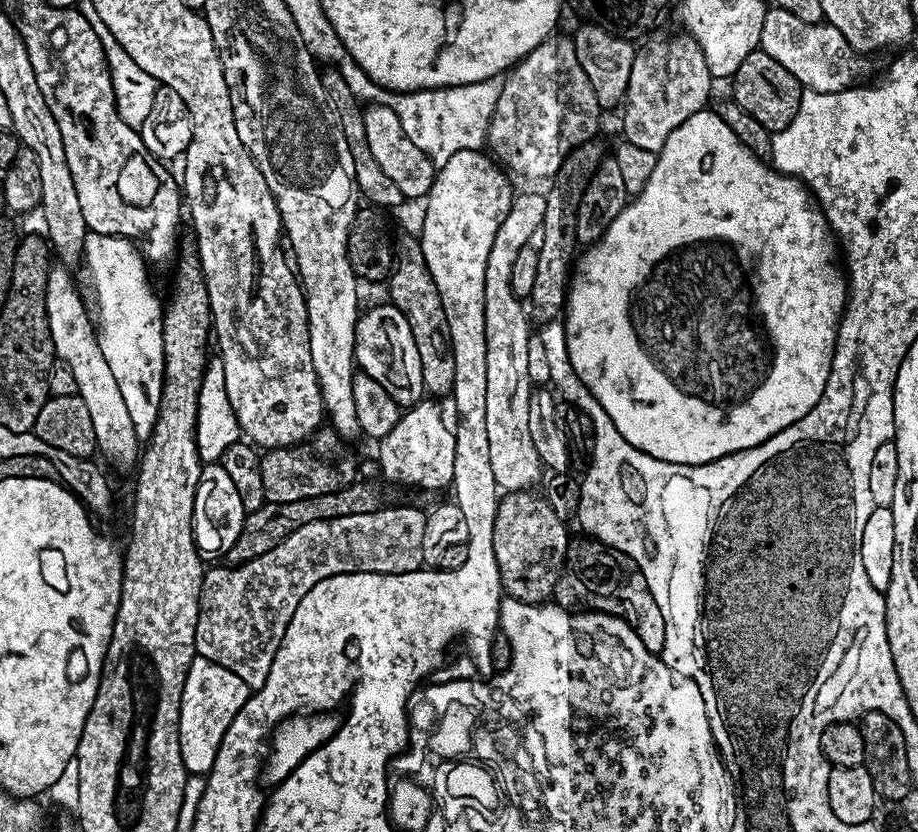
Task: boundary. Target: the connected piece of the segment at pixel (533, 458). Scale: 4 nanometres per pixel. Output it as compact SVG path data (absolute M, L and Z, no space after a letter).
M524 192L521 196L519 193L512 201L510 214L506 214L502 226L498 226L498 232L494 234L494 246L490 246L490 258L486 261L486 438L490 442L490 466L494 469L494 482L497 489L505 493L523 492L539 485L542 480L538 450L534 450L534 442L530 442L530 398L534 385L527 373L529 313L521 297L516 296L510 286L510 270L514 270L514 258L518 258L518 250L529 247L539 233L544 213L546 200L540 192Z

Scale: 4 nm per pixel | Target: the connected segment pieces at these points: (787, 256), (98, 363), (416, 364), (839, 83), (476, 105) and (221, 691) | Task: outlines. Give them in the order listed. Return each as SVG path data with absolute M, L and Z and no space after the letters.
M703 110L691 114L690 118L687 118L673 133L669 134L665 145L662 146L657 155L654 174L650 174L650 182L646 182L646 186L641 192L629 199L628 205L622 210L622 214L618 214L618 218L614 218L610 222L610 226L605 230L599 241L591 245L585 252L588 253L585 254L580 269L578 269L578 264L574 275L571 277L570 291L567 293L566 307L562 313L562 323L566 334L566 346L570 354L570 362L578 374L578 378L588 387L590 394L594 394L594 398L598 398L602 410L606 410L606 414L610 418L610 422L614 422L618 434L622 434L622 438L626 438L626 442L630 442L630 446L634 446L639 452L645 452L654 458L665 460L671 464L709 464L723 456L729 456L735 452L758 446L762 442L769 440L774 434L794 426L794 422L806 418L806 414L810 414L810 410L814 410L814 406L822 398L822 394L826 390L826 382L830 378L832 355L836 349L836 332L840 329L840 318L844 315L844 305L848 302L848 281L841 265L840 268L836 265L836 252L838 256L837 241L828 227L828 220L824 216L824 211L816 203L816 197L812 195L811 191L805 188L796 177L785 176L783 172L777 172L775 168L765 163L761 157L754 155L737 138L734 130L730 130L730 126L726 126L726 122L722 122L722 118L715 110Z
M53 265L47 274L45 290L47 324L50 326L51 342L55 348L55 357L70 370L74 377L76 393L89 411L94 427L97 451L104 454L120 468L135 465L140 457L140 441L134 430L122 390L111 373L110 364L102 352L99 333L76 288L76 284L65 265Z
M383 302L377 308L361 315L356 322L356 359L359 371L372 379L373 385L389 401L401 404L401 409L407 410L413 404L425 399L426 393L422 382L422 358L418 358L418 346L414 346L414 334L410 322L406 322L406 314L398 310L391 302Z
M779 6L769 7L766 18L762 22L762 38L760 48L774 58L774 62L786 66L794 78L805 89L813 92L837 92L843 88L851 88L868 64L861 53L848 45L848 39L832 24L821 22L807 24L802 22L790 10Z
M499 79L483 80L466 86L427 88L417 92L401 92L395 97L394 107L406 130L406 138L418 146L432 163L445 164L463 148L485 147L488 138L488 123L492 120L494 106L500 97Z
M198 655L193 658L186 674L180 707L182 762L189 774L205 775L212 769L218 746L222 746L222 738L226 738L230 722L234 722L238 710L242 710L242 706L246 706L249 699L250 690L246 682L242 682L242 678L234 674L234 670L226 670L226 666L210 662L210 658Z

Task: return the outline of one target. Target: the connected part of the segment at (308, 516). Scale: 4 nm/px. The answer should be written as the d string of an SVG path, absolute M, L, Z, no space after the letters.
M354 482L337 492L318 494L314 498L302 498L298 502L282 502L281 504L266 502L258 510L247 513L244 528L241 530L238 540L228 550L227 563L235 566L244 563L245 560L253 560L256 556L266 554L270 550L274 550L274 546L278 546L278 542L282 542L287 536L294 534L294 530L302 530L302 526L310 526L310 522L322 522L330 518L346 518L350 514L375 512L382 504L375 486L360 483Z

